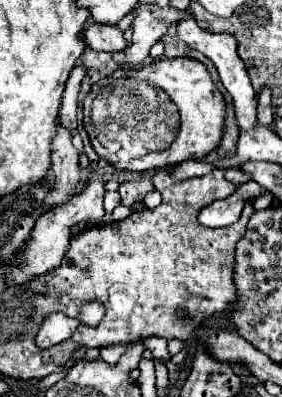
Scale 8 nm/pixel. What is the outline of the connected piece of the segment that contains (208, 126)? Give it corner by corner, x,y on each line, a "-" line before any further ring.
188,57
160,59
154,63
148,63
140,69
130,69
126,73
128,73
128,77
144,79
150,85
156,85
168,93
168,97
176,103
180,119
182,119
180,131
178,131
176,141
168,149
164,149
164,153
146,153
144,157
138,157
138,159
130,157
128,165
120,165
120,153
108,153
108,149
104,149
104,145
92,145
94,151
102,159
106,159
114,167
126,169
126,171
150,171
150,169
168,169
168,167
174,167
174,165
188,161
188,159
202,159
218,147
220,137
222,137
222,123
224,123
226,105
224,105
222,93
216,89
210,73
206,71
206,67
200,61
188,59

